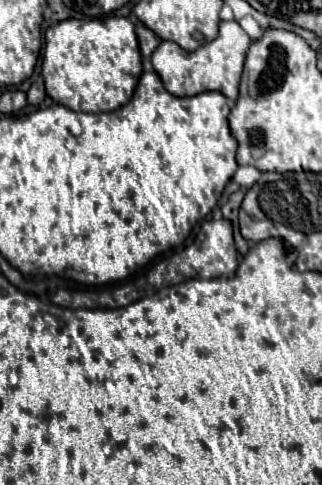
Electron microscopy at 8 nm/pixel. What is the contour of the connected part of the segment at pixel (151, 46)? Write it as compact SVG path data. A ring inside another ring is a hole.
M135 23L135 31L137 31L137 39L139 39L139 49L141 49L141 57L143 61L149 61L151 53L155 51L155 47L161 43L161 39L147 27L143 27L143 23Z

